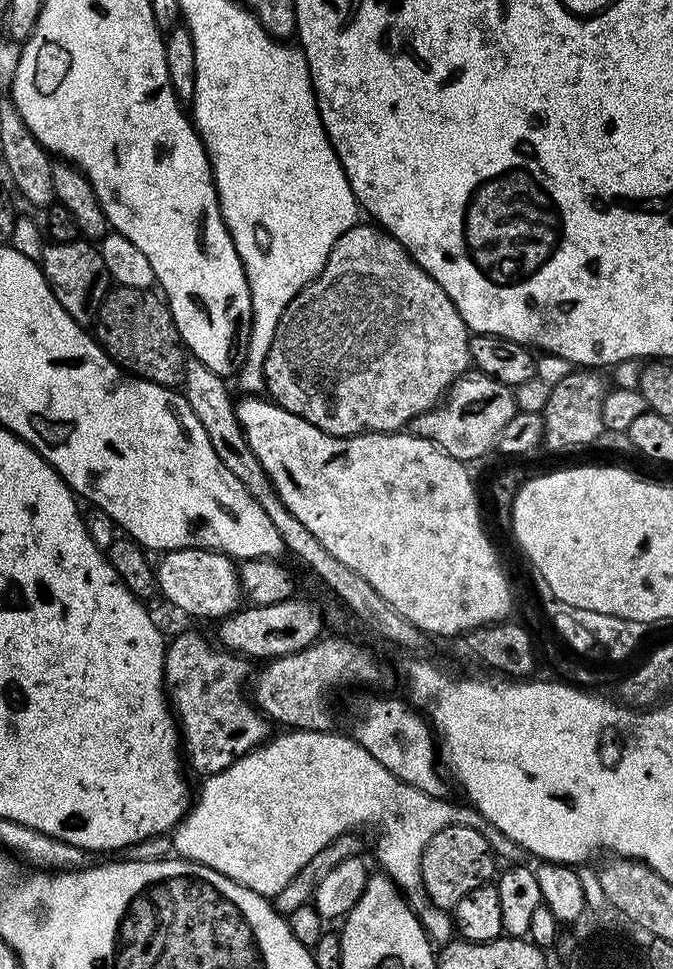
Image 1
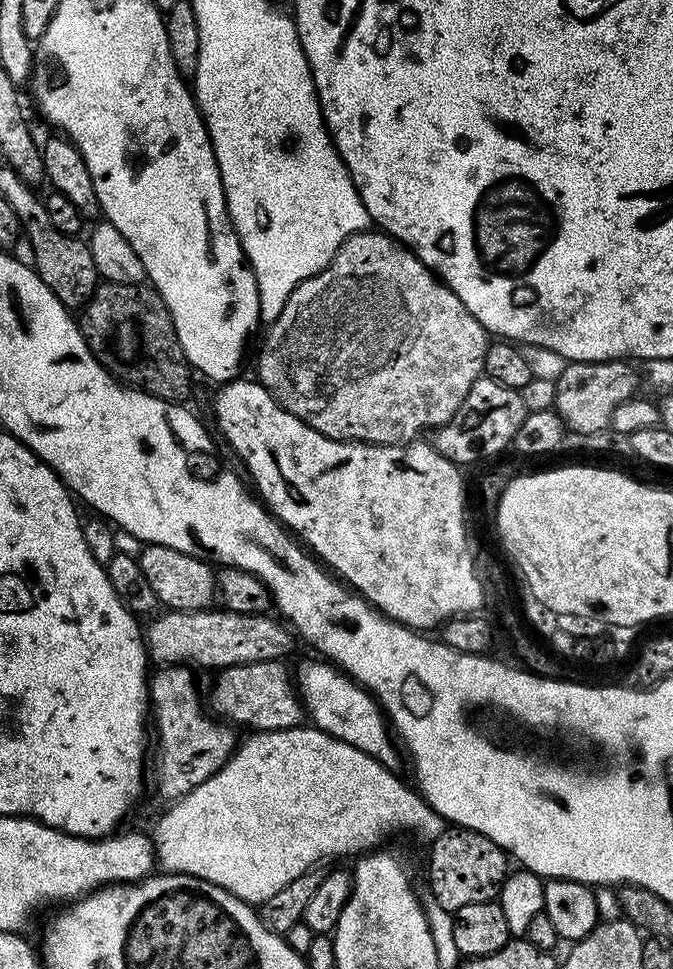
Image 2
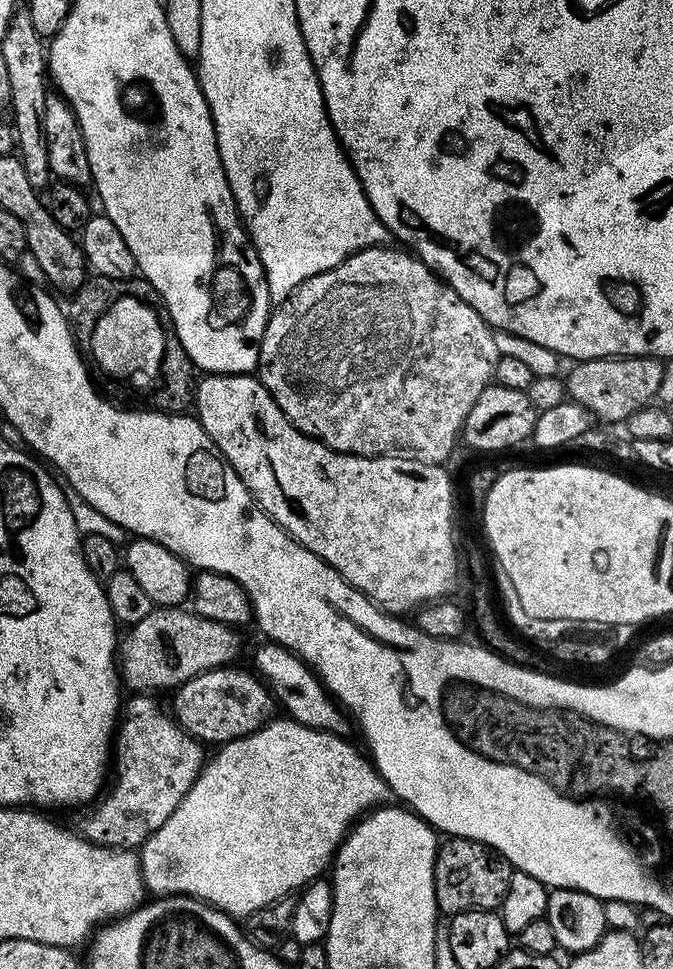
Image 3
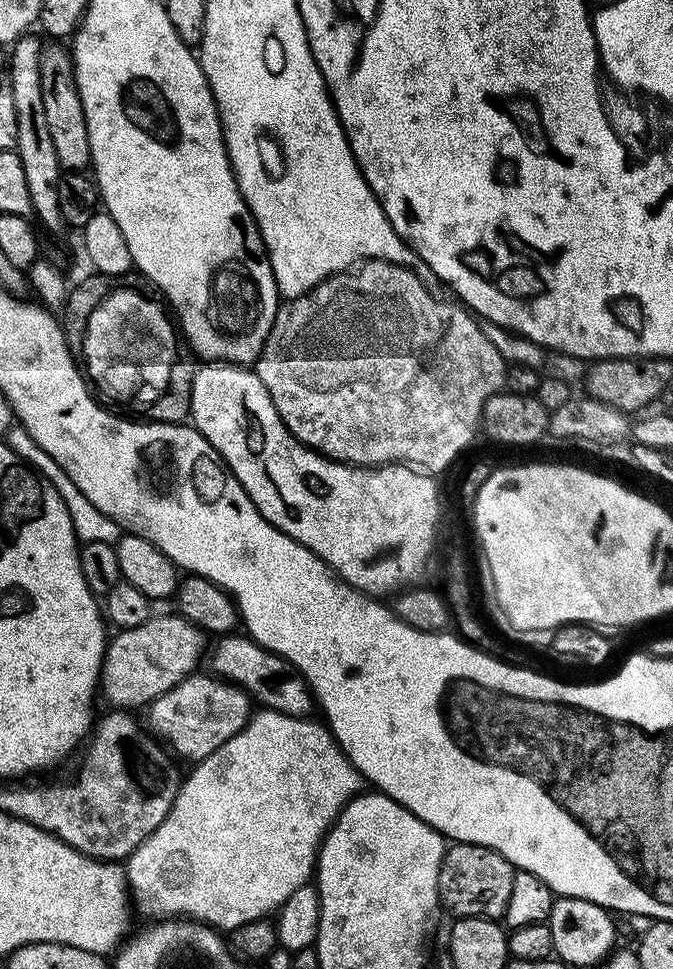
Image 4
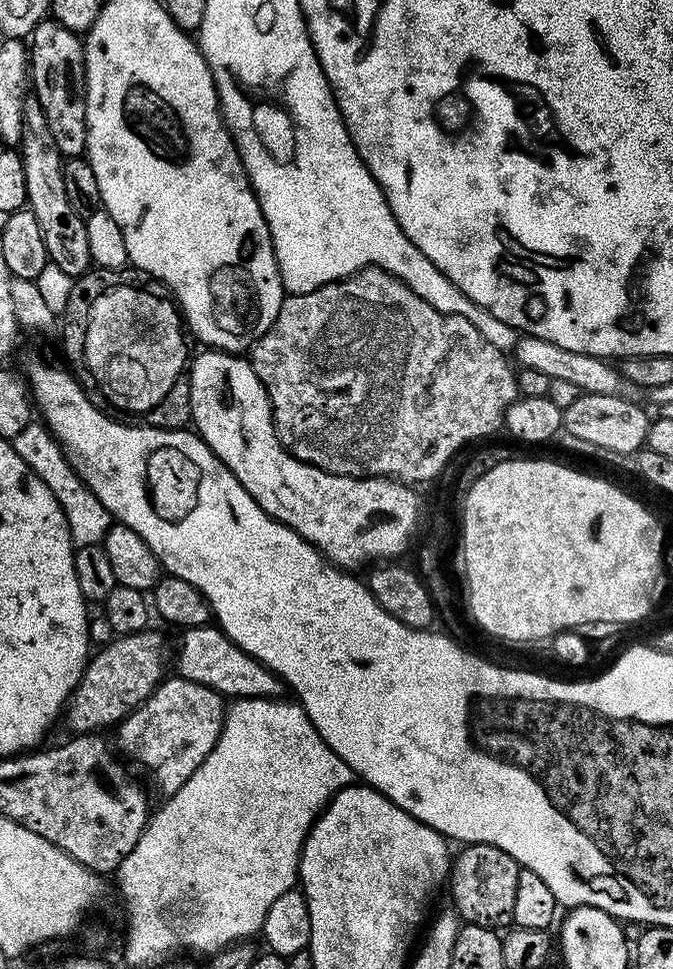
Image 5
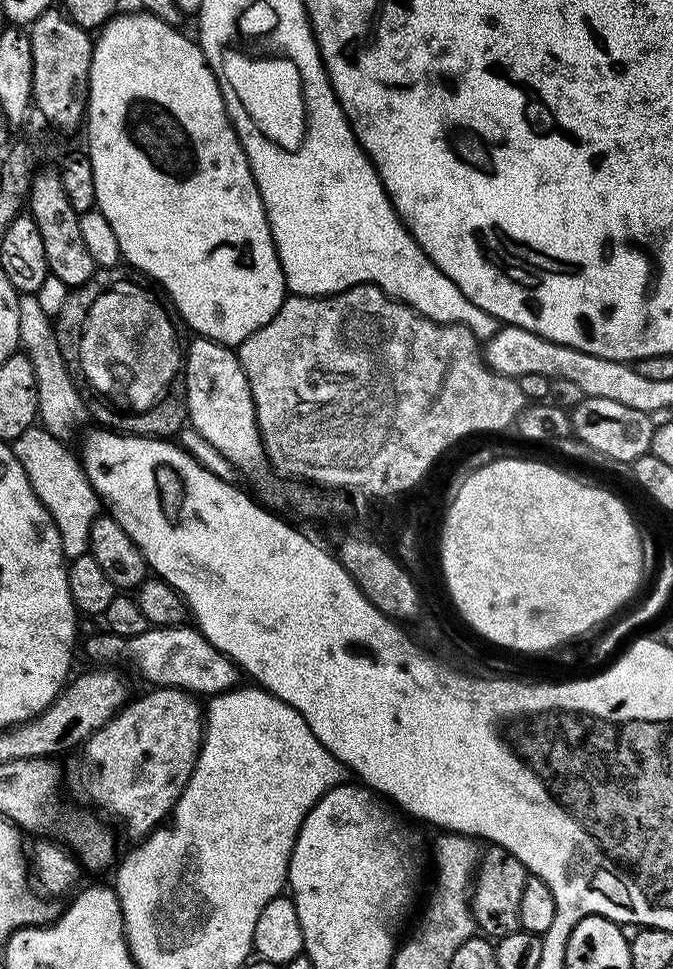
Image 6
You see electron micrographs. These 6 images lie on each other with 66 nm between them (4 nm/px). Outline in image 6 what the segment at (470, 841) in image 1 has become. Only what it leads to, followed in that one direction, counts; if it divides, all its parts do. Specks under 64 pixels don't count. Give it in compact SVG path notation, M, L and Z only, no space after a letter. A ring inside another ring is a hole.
M495 846L483 849L470 889L470 903L477 929L485 937L499 938L521 931L518 902L522 902L522 886L526 886L529 875L524 863L514 854L510 854L510 850Z

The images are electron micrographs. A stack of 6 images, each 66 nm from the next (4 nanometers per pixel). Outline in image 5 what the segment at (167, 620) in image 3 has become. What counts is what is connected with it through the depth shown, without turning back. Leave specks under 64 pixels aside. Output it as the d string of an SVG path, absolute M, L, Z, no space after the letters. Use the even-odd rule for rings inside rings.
M145 630L129 636L116 636L101 650L93 655L84 665L84 673L73 690L72 696L62 713L62 724L69 728L72 734L96 734L101 730L108 730L111 726L119 725L121 720L134 711L142 702L165 679L167 668L170 668L170 652L168 656L168 644L160 632Z

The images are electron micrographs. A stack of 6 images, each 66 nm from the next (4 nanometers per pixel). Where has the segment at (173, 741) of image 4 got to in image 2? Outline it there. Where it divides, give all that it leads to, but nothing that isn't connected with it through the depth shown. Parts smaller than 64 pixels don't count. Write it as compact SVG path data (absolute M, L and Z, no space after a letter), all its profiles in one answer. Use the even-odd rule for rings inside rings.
M263 660L262 662L250 662L239 664L233 668L222 668L215 673L216 681L212 684L212 708L210 712L213 717L227 722L232 726L239 726L241 729L252 728L253 733L277 732L287 728L298 728L305 723L306 713L304 705L301 704L296 694L293 673L280 660Z

